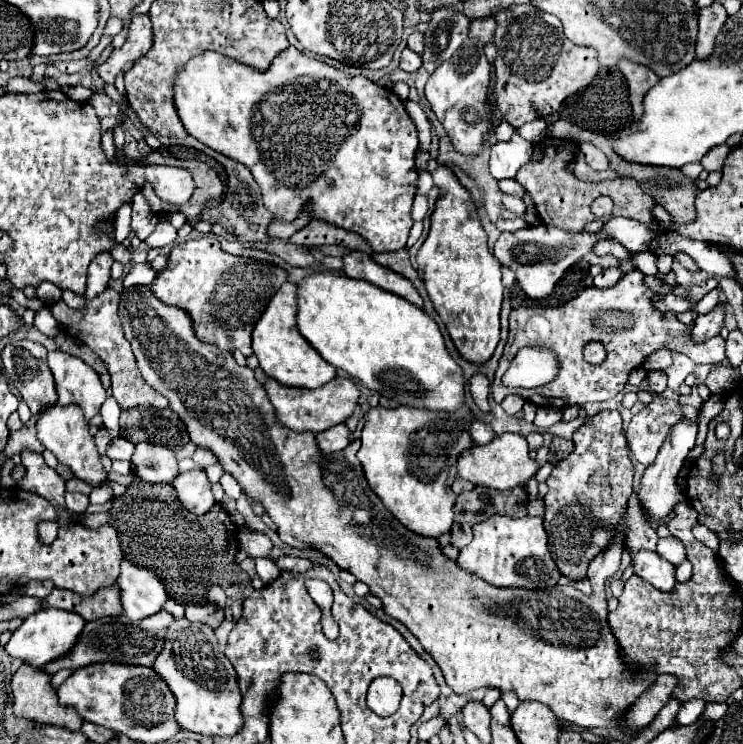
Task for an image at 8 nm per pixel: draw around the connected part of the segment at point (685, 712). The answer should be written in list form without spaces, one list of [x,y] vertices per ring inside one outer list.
[[[690,701],[686,705],[682,705],[672,727],[684,727],[684,725],[690,725],[690,723],[698,721],[698,713],[702,711],[702,705],[704,703],[690,703]]]

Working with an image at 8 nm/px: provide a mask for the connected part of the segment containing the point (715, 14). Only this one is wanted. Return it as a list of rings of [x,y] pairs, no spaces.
[[[714,1],[714,5],[700,9],[700,29],[698,29],[698,41],[696,41],[696,59],[708,59],[714,51],[714,39],[720,33],[724,21],[726,21],[726,11],[724,7]]]

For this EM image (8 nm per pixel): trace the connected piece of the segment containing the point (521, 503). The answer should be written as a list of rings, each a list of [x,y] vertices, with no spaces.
[[[476,487],[474,491],[460,493],[454,507],[452,525],[452,545],[462,549],[472,541],[472,525],[488,519],[490,515],[524,517],[528,505],[528,495],[522,487],[512,491],[494,491],[488,487]]]

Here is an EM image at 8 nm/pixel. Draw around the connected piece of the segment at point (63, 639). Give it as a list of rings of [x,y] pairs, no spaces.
[[[42,609],[32,613],[30,617],[24,619],[24,623],[12,633],[6,651],[10,657],[18,657],[22,661],[28,661],[34,667],[44,667],[50,661],[62,659],[70,649],[76,645],[78,635],[82,633],[86,621],[74,613],[74,611],[64,611],[64,609]]]

